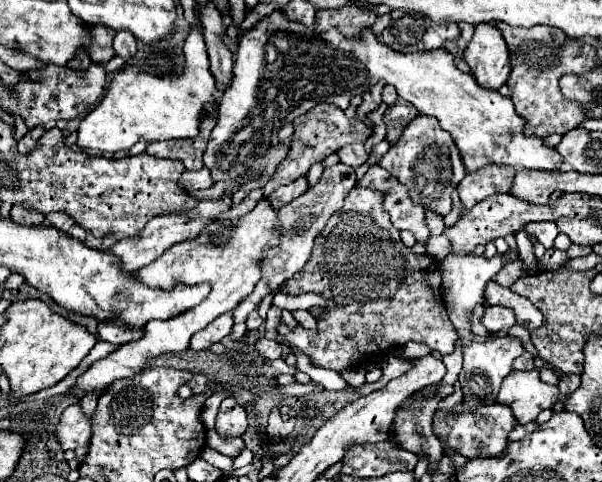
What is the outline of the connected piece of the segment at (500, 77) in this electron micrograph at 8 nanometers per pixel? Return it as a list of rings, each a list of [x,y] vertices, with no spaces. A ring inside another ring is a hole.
[[[493,23],[475,25],[475,35],[469,41],[463,59],[481,87],[497,91],[509,79],[509,51]]]

